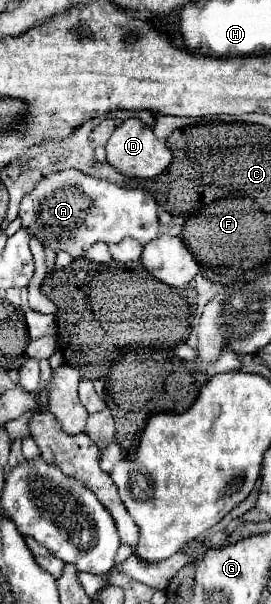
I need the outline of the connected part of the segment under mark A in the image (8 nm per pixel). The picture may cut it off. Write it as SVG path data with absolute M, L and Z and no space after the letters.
M60 171L40 181L36 189L22 199L22 225L30 229L44 245L54 251L68 251L72 257L82 257L86 247L96 241L118 243L126 237L142 245L158 237L158 203L152 193L144 189L126 189L110 181L88 177L80 171Z

